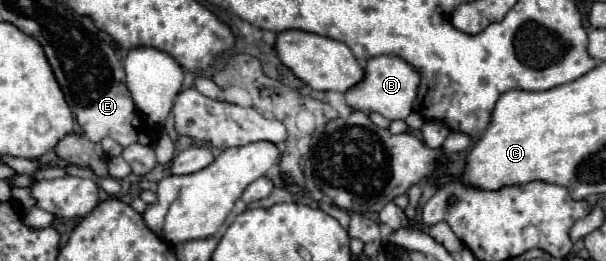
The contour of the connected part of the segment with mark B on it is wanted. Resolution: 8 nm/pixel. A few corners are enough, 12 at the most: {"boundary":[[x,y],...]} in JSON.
{"boundary":[[381,54],[345,98],[363,112],[405,120],[421,74]]}

